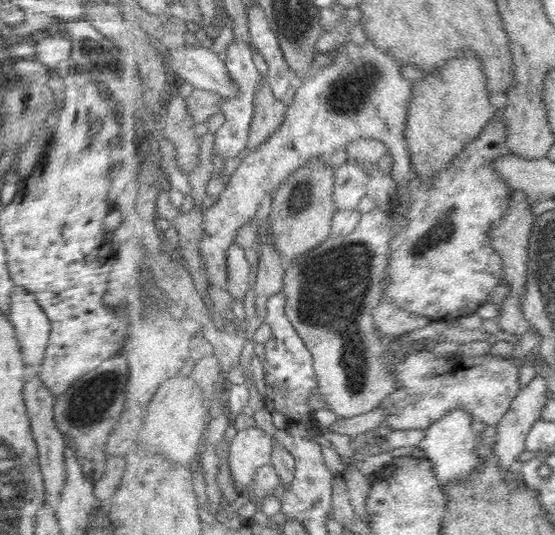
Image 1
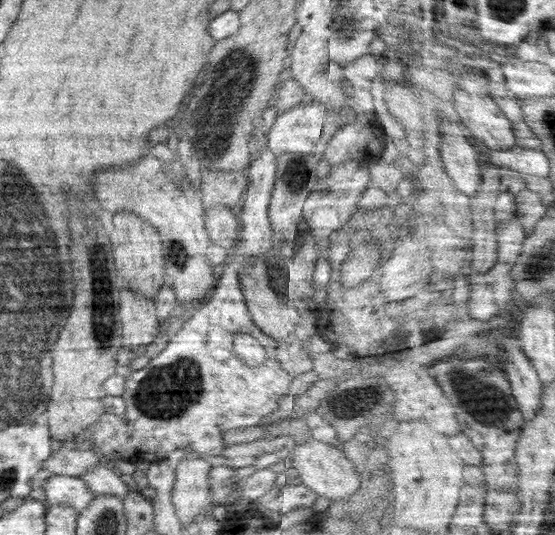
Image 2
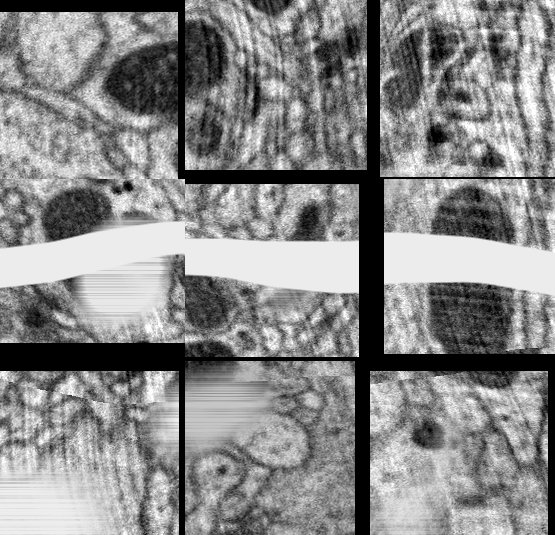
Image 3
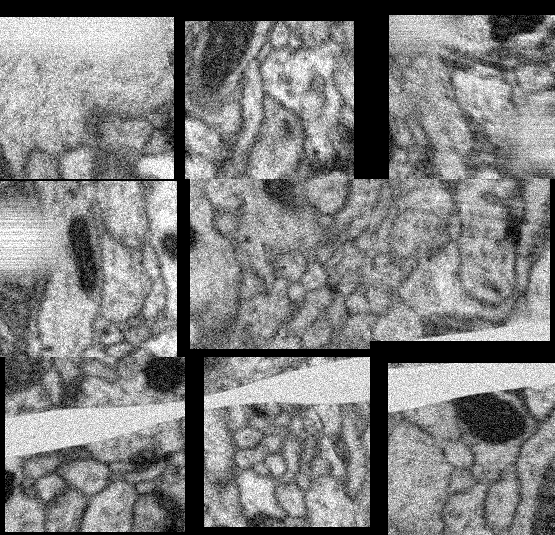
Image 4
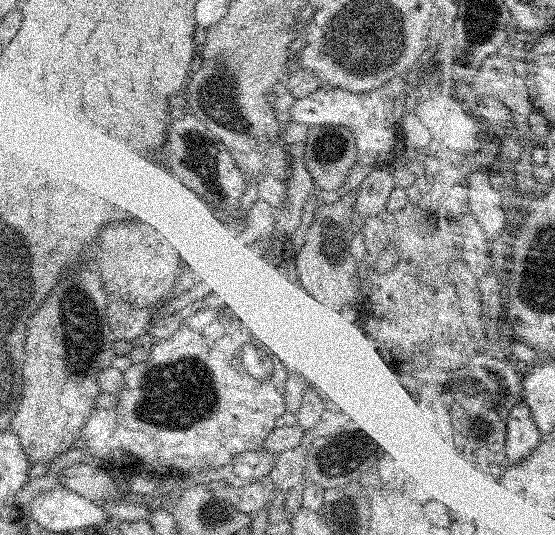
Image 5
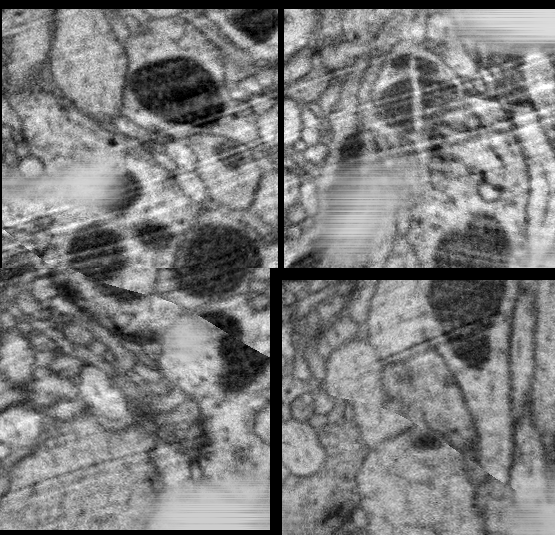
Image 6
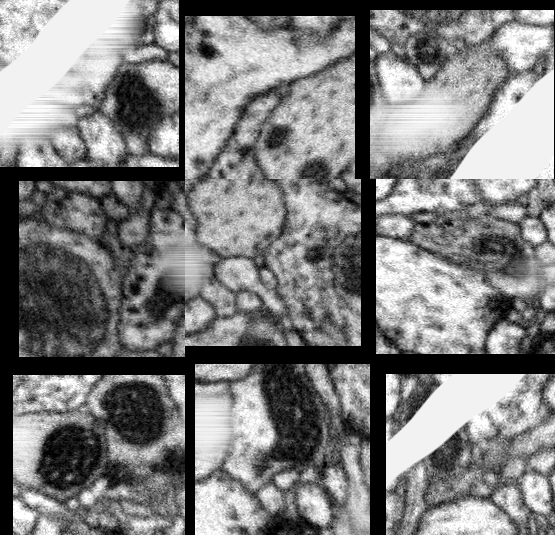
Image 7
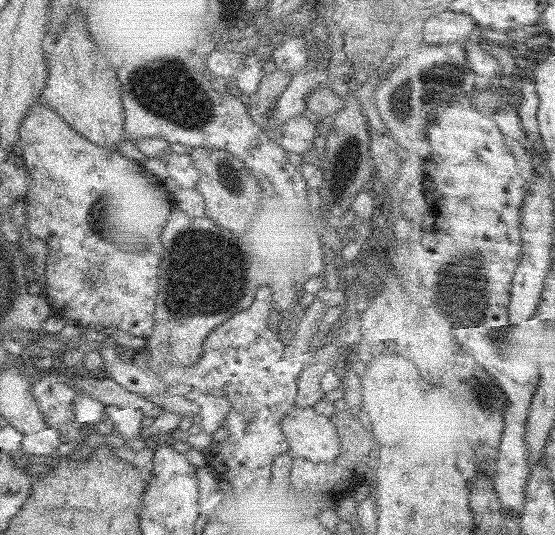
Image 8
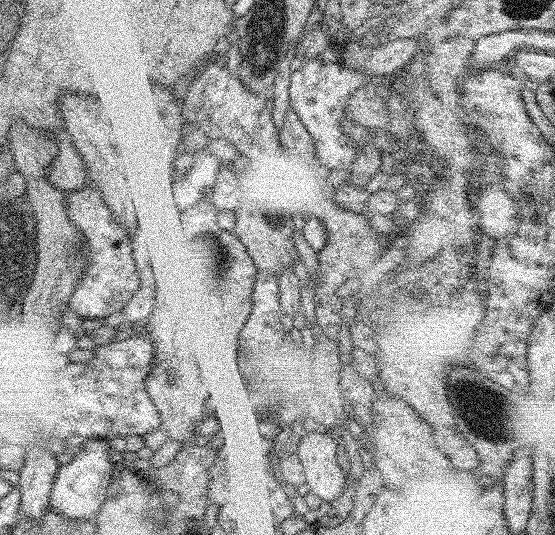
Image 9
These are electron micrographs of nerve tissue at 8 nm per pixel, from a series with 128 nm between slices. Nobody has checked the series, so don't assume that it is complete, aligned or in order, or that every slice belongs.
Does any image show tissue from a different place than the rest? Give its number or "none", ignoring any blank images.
7

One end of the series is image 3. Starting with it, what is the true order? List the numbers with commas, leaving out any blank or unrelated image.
3, 6, 8, 1, 9, 4, 2, 5

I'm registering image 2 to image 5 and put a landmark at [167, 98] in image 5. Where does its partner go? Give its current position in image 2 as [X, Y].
[162, 133]

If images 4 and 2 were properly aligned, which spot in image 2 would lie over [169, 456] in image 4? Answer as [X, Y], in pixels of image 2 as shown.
[157, 455]

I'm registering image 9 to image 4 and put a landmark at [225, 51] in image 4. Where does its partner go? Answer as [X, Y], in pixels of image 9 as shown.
[255, 68]

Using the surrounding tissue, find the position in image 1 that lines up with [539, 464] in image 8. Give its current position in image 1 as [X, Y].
[40, 465]

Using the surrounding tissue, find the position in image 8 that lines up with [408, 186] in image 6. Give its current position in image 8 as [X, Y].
[396, 198]

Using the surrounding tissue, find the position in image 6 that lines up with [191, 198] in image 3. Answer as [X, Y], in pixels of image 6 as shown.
[233, 180]

